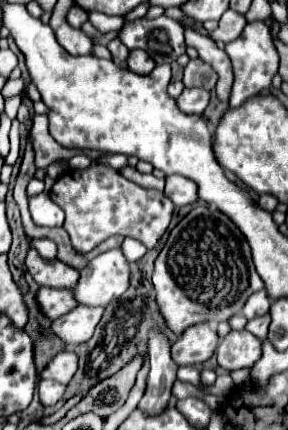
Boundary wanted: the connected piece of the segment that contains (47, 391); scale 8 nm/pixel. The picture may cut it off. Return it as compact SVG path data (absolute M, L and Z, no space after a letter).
M41 379L41 383L39 383L39 397L41 397L41 403L45 407L55 405L63 397L63 393L65 393L65 385L59 385L53 379Z

